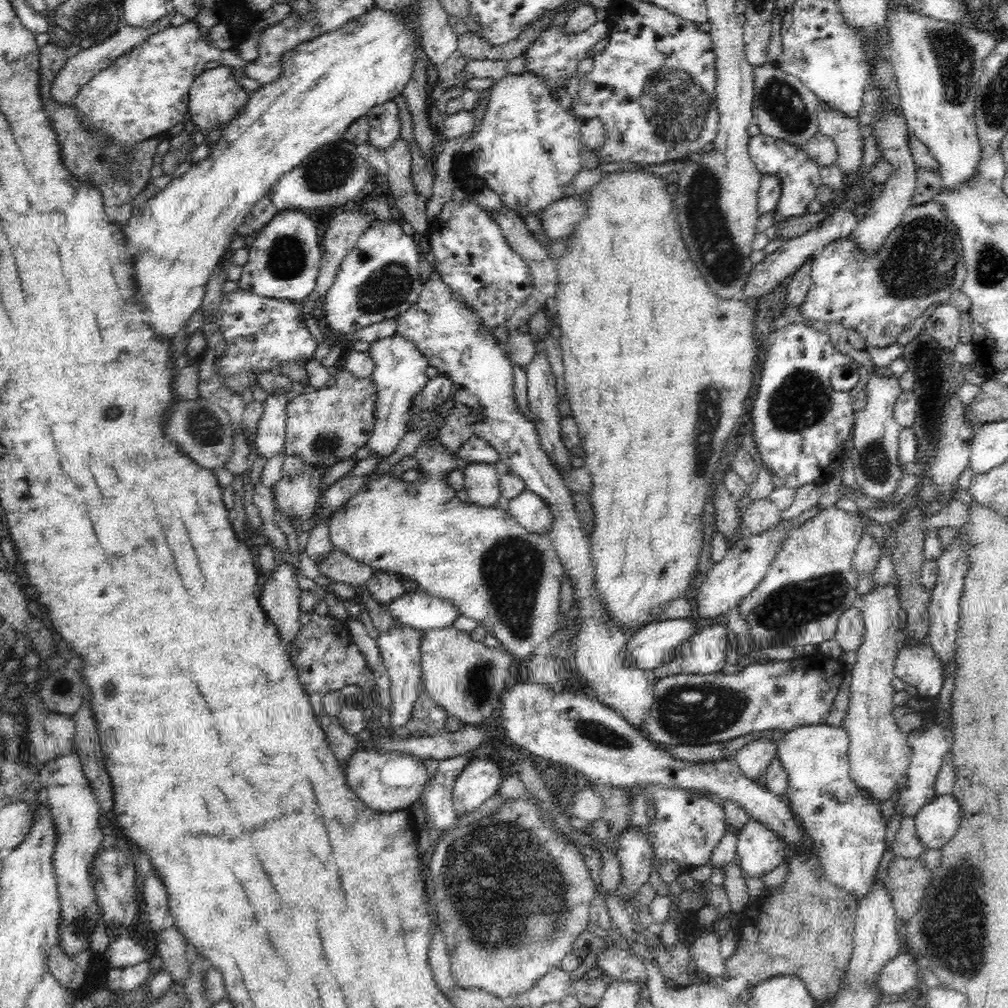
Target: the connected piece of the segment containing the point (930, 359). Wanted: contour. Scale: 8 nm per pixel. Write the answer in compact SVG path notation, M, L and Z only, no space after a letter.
M921 331L911 342L904 346L904 352L901 356L908 365L908 373L915 376L915 384L913 392L918 397L919 414L916 417L914 426L912 426L914 434L918 441L918 450L915 454L915 460L925 458L927 462L927 471L923 474L923 478L928 478L930 473L928 468L932 466L932 460L936 456L936 448L938 448L938 438L940 438L940 424L942 424L942 408L946 404L946 400L950 396L957 393L957 389L962 384L967 384L965 375L965 366L956 362L956 356L952 351L940 347L936 340Z

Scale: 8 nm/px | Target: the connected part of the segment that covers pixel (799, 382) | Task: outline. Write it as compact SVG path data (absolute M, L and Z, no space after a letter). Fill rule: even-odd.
M804 323L787 324L775 330L761 365L760 383L756 385L756 400L754 399L754 407L751 410L751 435L773 485L796 490L808 483L822 483L829 478L831 470L840 466L846 458L844 443L850 438L850 430L855 423L852 408L858 394L867 386L868 370L848 355L836 351L828 332L816 331ZM836 366L848 366L858 370L860 381L852 390L838 392L833 389L830 375Z

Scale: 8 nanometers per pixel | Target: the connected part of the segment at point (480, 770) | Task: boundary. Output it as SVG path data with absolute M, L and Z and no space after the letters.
M486 754L472 759L458 775L453 786L455 813L459 817L464 816L497 794L501 777L502 769Z

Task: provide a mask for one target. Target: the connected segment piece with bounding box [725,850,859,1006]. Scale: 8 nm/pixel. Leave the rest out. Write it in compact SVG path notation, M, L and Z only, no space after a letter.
M799 851L787 863L789 871L785 881L776 888L770 888L767 895L748 904L738 919L739 930L735 931L737 945L731 957L725 960L727 974L728 977L744 976L752 985L774 976L798 977L817 1003L828 1006L838 994L838 984L845 976L853 953L853 932L859 902L846 889L826 878L819 860L810 851Z

